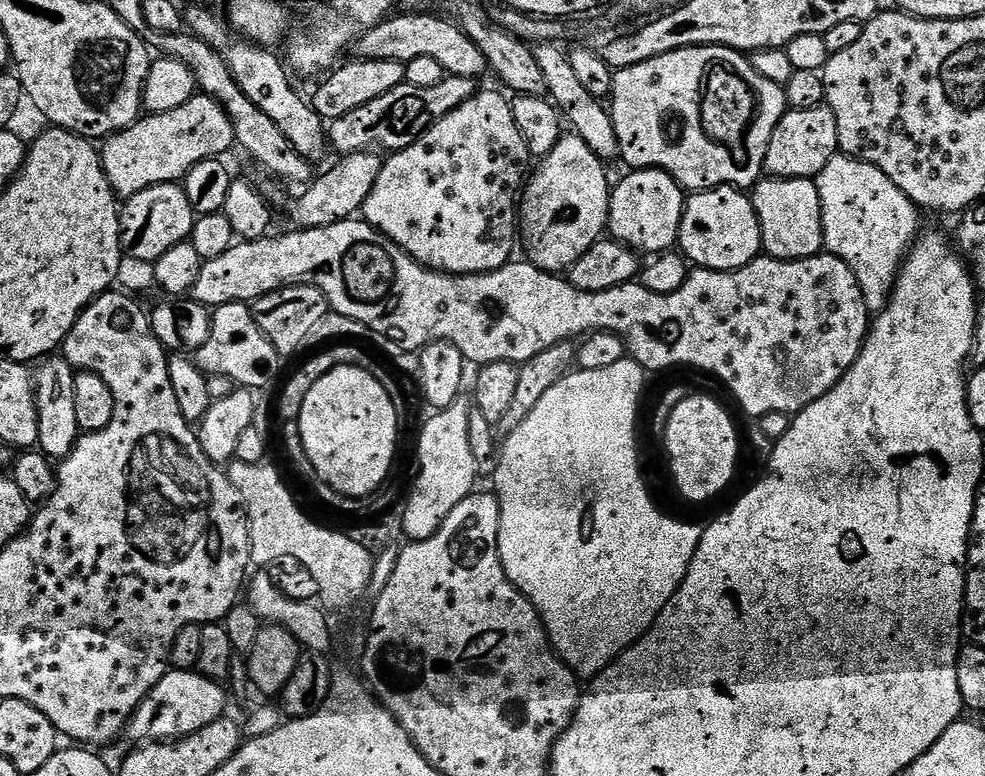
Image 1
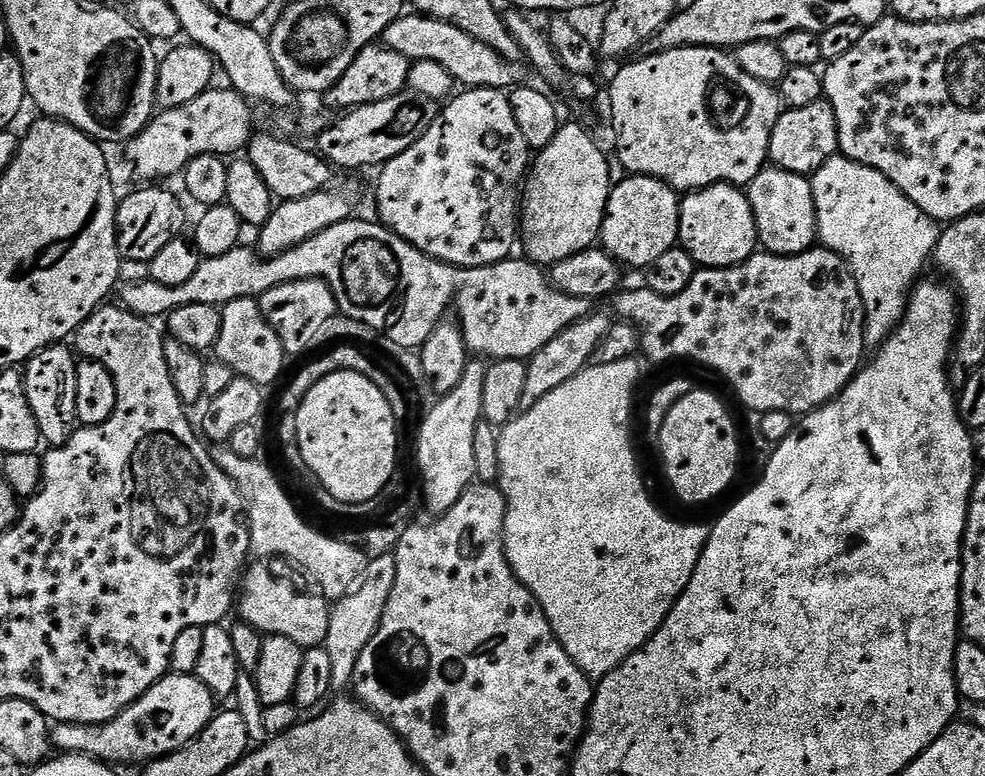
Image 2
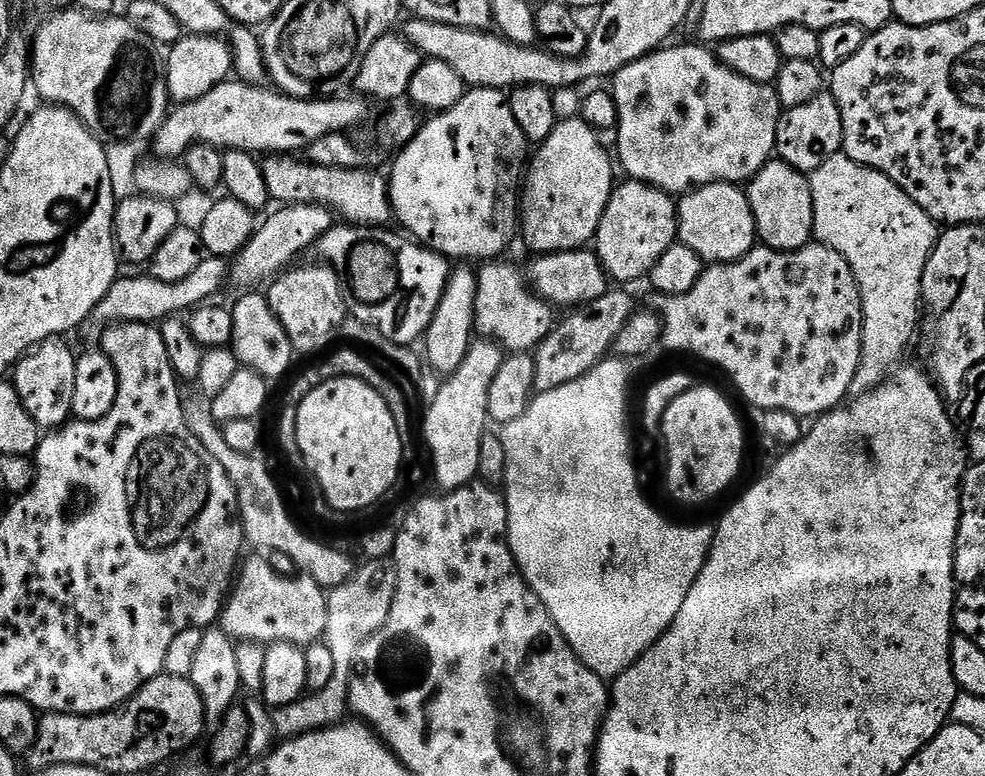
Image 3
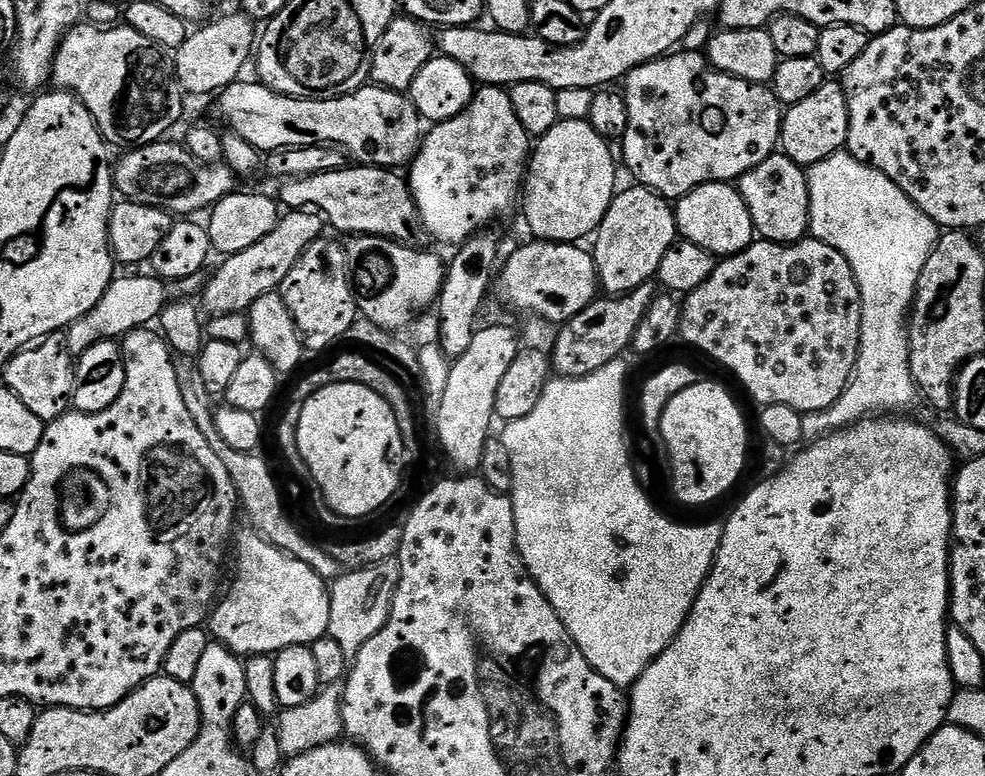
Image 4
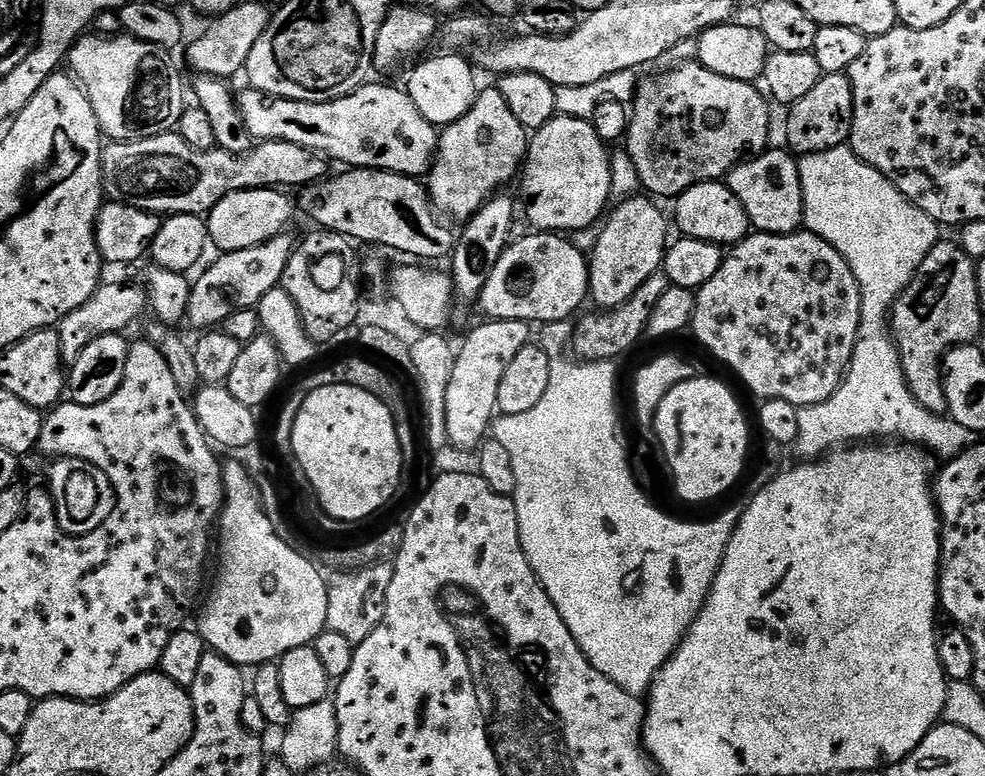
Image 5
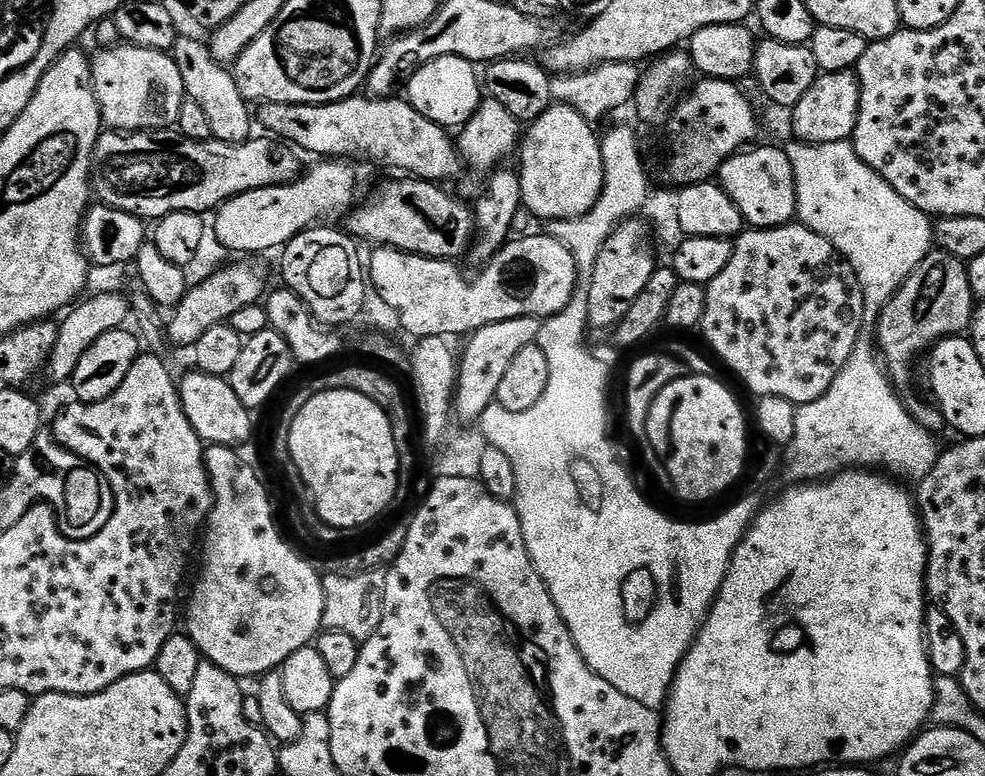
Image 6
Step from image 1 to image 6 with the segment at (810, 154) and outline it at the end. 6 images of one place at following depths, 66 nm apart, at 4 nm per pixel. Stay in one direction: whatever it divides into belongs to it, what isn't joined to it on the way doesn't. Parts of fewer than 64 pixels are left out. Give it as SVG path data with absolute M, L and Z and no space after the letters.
M853 69L817 75L814 86L802 94L792 109L791 135L801 144L851 141L860 109L860 79Z

